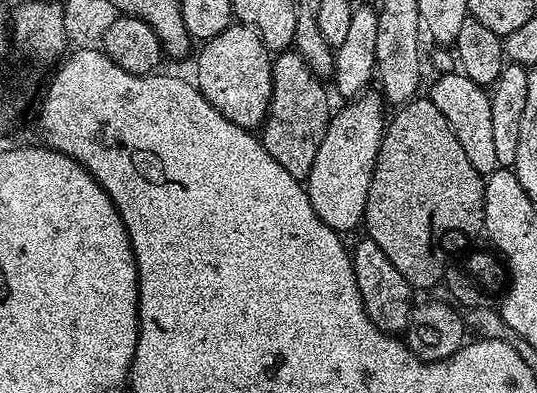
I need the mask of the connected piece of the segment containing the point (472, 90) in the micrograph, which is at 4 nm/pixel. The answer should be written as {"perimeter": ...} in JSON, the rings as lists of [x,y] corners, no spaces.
{"perimeter":[[[454,70],[442,72],[437,76],[438,80],[430,86],[427,98],[447,118],[455,138],[459,138],[459,146],[463,146],[463,154],[471,161],[471,166],[482,178],[487,178],[499,167],[499,157],[495,154],[495,141],[493,123],[491,123],[490,93],[482,85],[471,82],[464,72]]]}

